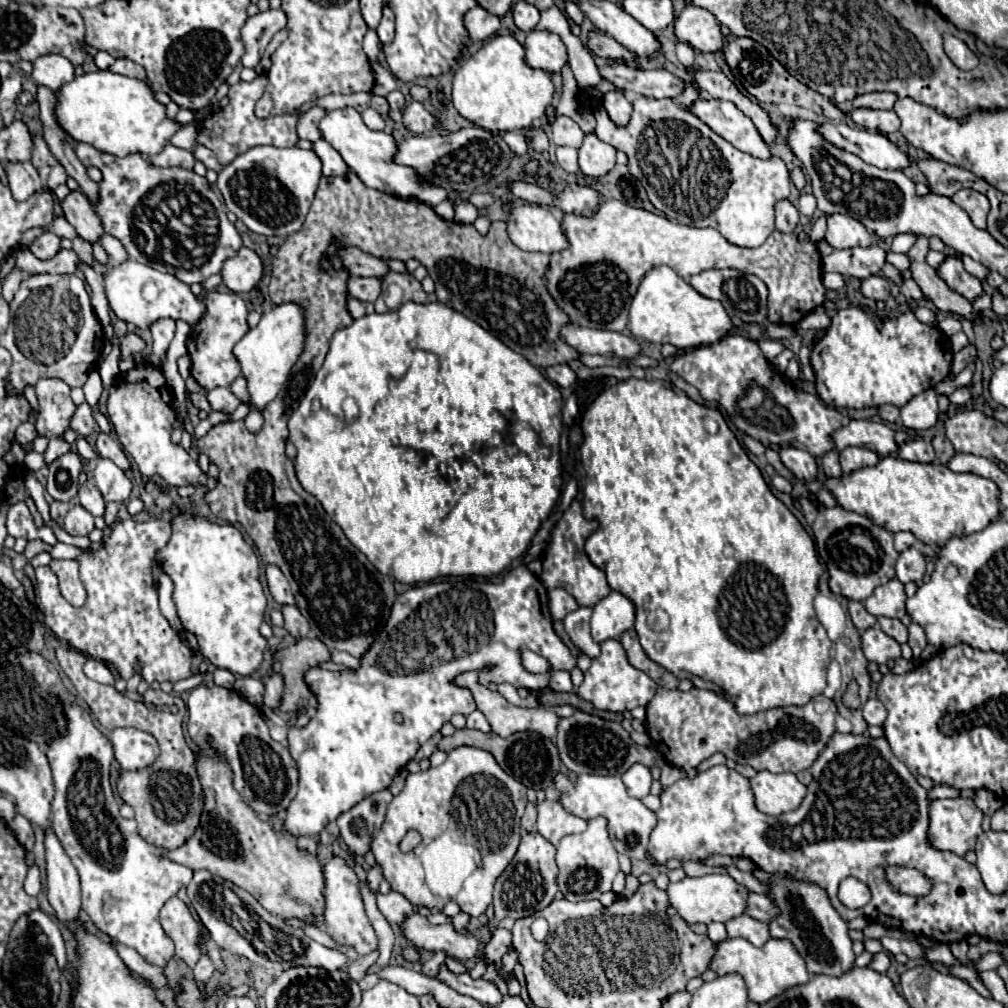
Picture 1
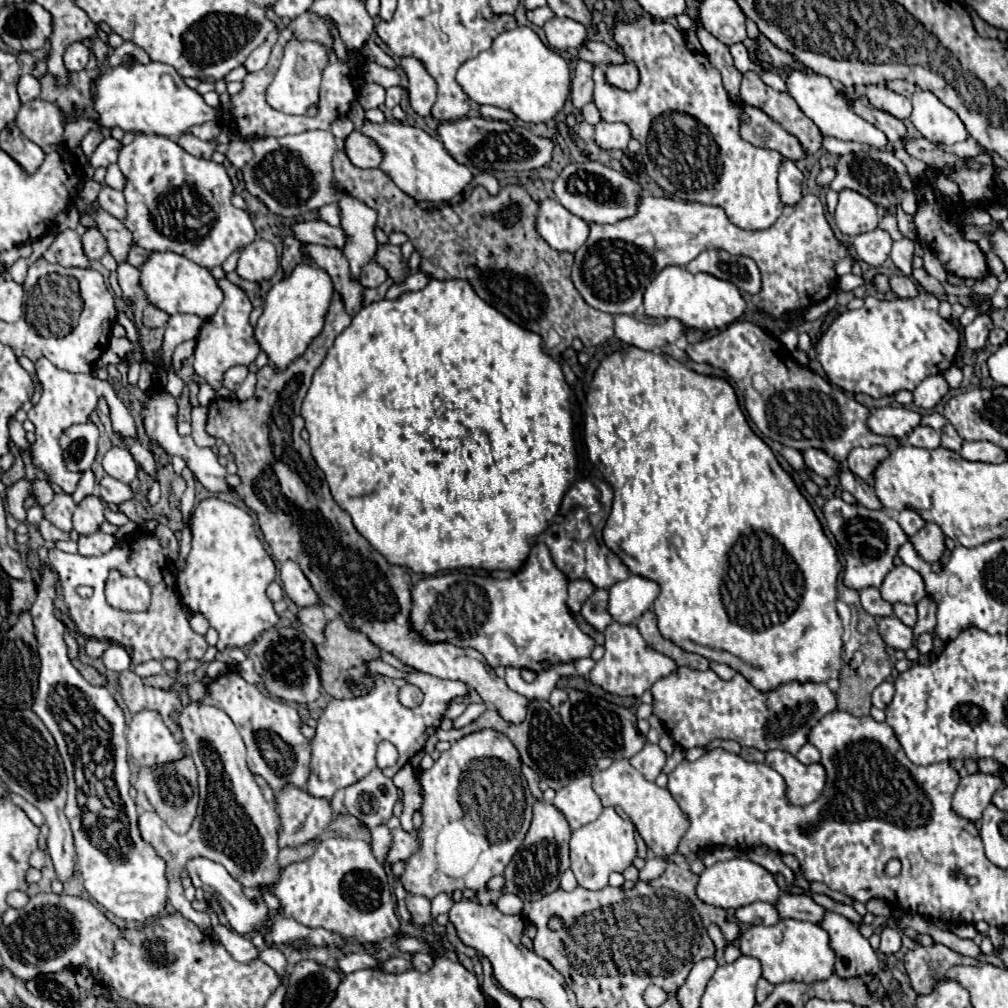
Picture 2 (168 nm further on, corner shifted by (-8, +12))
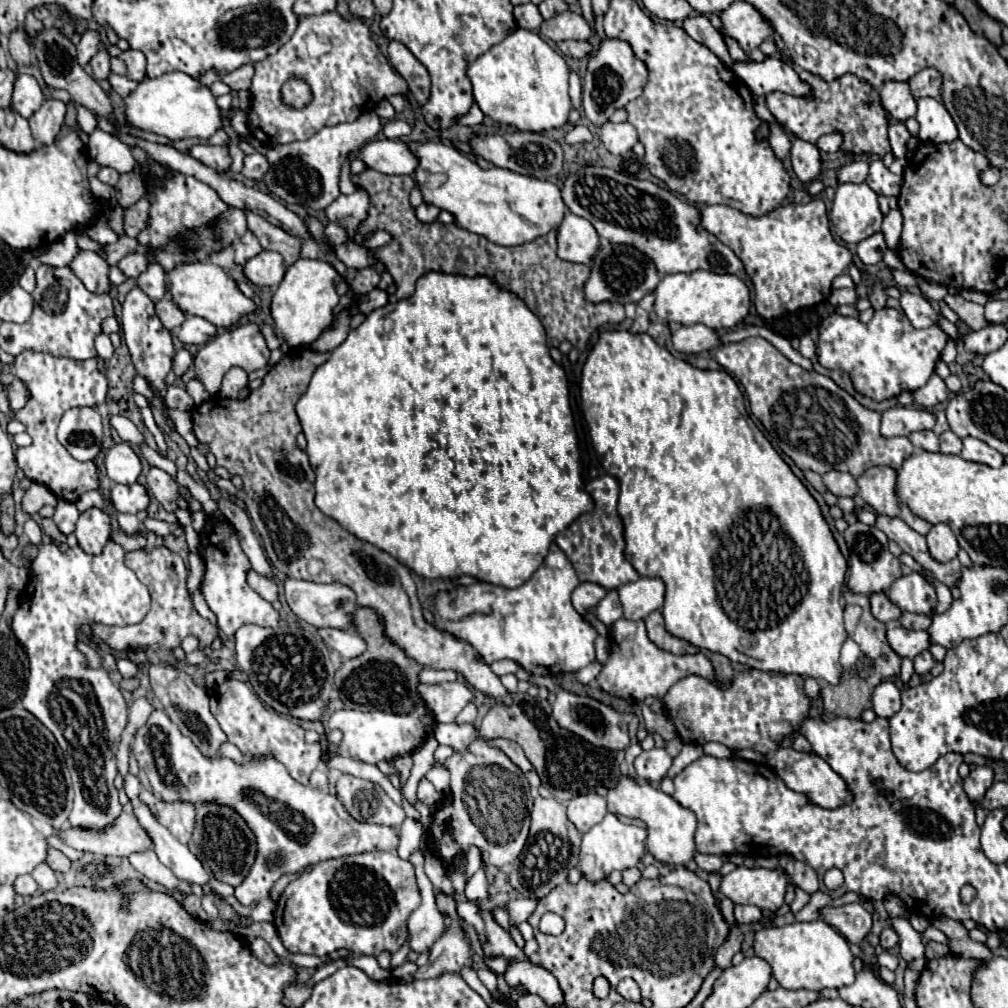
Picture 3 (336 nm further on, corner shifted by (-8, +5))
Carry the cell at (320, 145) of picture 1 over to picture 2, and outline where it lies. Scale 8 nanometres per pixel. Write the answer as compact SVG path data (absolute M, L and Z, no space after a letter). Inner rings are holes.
M353 130L345 140L345 152L357 168L377 168L383 160L379 146L365 134Z

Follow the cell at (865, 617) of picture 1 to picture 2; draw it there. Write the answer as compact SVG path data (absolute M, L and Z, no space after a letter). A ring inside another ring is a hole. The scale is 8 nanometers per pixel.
M865 588L859 592L861 594L861 604L863 608L871 614L871 616L891 616L893 614L893 606L889 602L885 602L879 594L877 588Z

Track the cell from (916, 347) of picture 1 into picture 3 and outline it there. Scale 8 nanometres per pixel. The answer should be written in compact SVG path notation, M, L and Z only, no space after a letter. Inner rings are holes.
M883 307L875 311L869 323L861 323L855 317L829 315L819 327L817 357L825 369L847 371L857 393L873 401L885 401L903 391L923 387L933 375L947 341L949 335L939 325L915 329L903 311Z

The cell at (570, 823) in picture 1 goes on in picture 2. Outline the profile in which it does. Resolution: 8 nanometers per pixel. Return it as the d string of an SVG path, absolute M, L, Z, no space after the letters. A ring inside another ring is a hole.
M581 776L569 786L557 790L553 804L565 814L571 830L593 822L603 812L601 800L591 788L591 776Z

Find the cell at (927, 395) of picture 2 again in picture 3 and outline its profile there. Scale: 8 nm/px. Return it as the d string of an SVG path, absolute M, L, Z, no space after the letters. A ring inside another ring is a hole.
M935 373L931 375L931 379L927 381L925 387L921 387L921 389L917 389L917 391L913 393L915 403L917 403L919 407L925 407L925 409L935 407L935 405L947 401L947 397L949 397L949 389L947 389L945 381L943 381L939 375L935 375Z

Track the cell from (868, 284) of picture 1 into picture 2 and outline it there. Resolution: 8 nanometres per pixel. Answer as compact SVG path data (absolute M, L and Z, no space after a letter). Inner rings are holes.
M891 276L891 290L903 300L915 298L919 294L917 282L913 278L909 278L909 276Z

